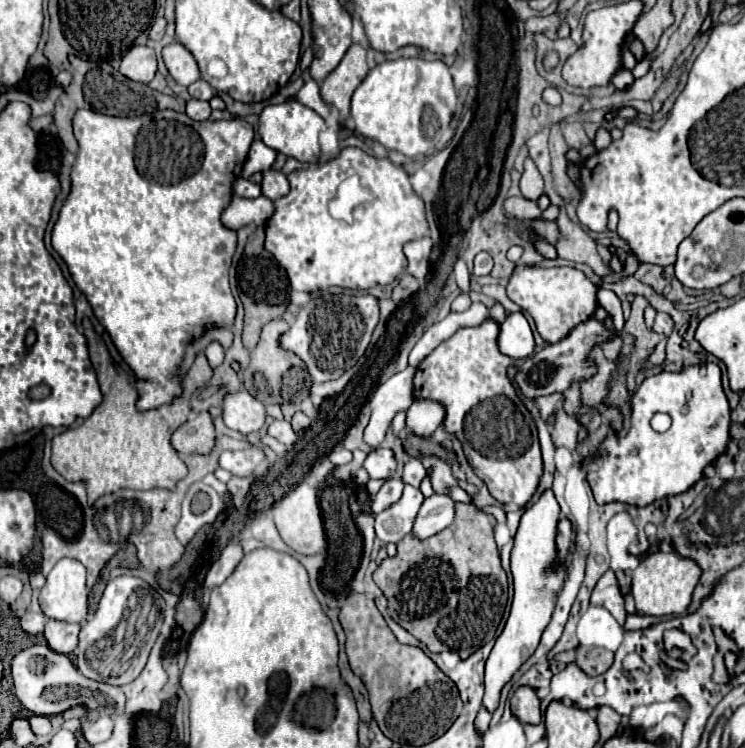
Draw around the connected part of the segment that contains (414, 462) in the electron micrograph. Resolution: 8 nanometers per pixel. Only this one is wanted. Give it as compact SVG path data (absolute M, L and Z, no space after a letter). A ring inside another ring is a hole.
M411 457L405 467L403 467L403 481L413 485L413 487L419 487L421 485L421 479L425 477L425 467L421 463L421 457Z

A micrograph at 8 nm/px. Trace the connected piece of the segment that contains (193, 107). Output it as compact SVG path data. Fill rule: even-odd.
M191 99L187 101L187 115L193 121L205 121L211 115L211 107L207 101L199 101L199 99Z

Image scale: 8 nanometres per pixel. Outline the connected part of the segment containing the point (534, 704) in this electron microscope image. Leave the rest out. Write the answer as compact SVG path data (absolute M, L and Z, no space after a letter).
M519 687L519 689L515 689L515 693L511 697L511 711L523 723L537 725L541 721L539 705L541 705L541 701L539 701L535 689L531 689L531 687Z

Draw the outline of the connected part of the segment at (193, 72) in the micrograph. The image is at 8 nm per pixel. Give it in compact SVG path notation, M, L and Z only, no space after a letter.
M173 41L163 49L163 61L167 65L169 75L179 83L179 85L191 85L197 79L201 79L199 67L195 57L191 55L189 49L185 49L181 43Z

